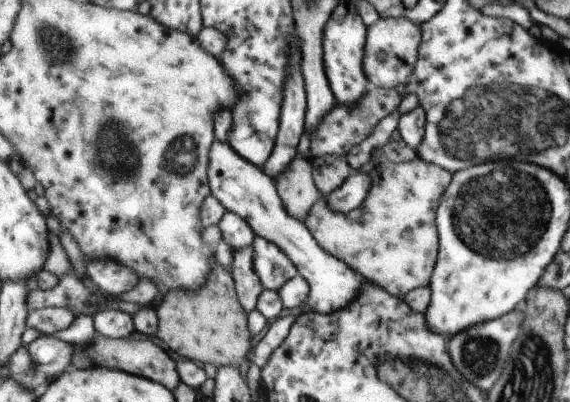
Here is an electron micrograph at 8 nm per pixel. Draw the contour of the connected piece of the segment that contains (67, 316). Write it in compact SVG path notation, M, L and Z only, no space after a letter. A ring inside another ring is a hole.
M51 307L29 312L28 327L54 335L67 330L75 321L76 315L67 307Z

